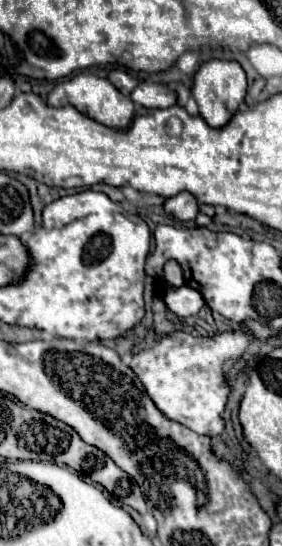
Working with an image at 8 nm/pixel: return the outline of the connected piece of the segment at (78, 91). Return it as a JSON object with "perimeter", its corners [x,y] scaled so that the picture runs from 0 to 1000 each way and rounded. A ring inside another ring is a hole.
{"perimeter":[[[273,136],[230,150],[209,150],[181,172],[167,176],[167,190],[174,194],[266,194],[280,205],[294,205],[301,212],[372,227],[372,231],[394,231],[394,234],[450,234],[465,216],[472,216],[472,205],[479,205],[479,194],[472,194],[472,183],[457,176],[436,176],[379,143],[351,143],[337,136]]]}

